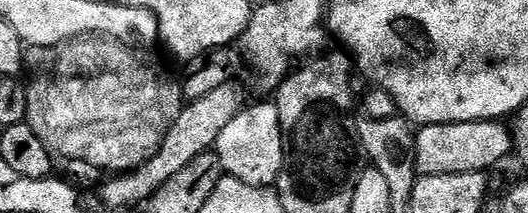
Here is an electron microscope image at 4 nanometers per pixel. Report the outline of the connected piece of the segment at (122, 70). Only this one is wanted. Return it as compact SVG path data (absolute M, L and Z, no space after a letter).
M84 35L73 37L69 41L62 41L55 45L32 45L24 52L24 64L27 70L26 94L28 96L28 110L26 112L26 124L32 128L37 139L45 144L48 151L56 158L63 157L71 161L79 161L87 165L92 165L95 169L104 169L107 175L118 175L120 173L129 173L131 170L141 167L165 143L165 135L169 135L169 127L177 123L177 115L181 115L185 98L183 96L183 86L175 77L166 69L165 66L155 65L151 62L150 52L134 45L126 45L120 41L115 41L111 37L102 35Z

